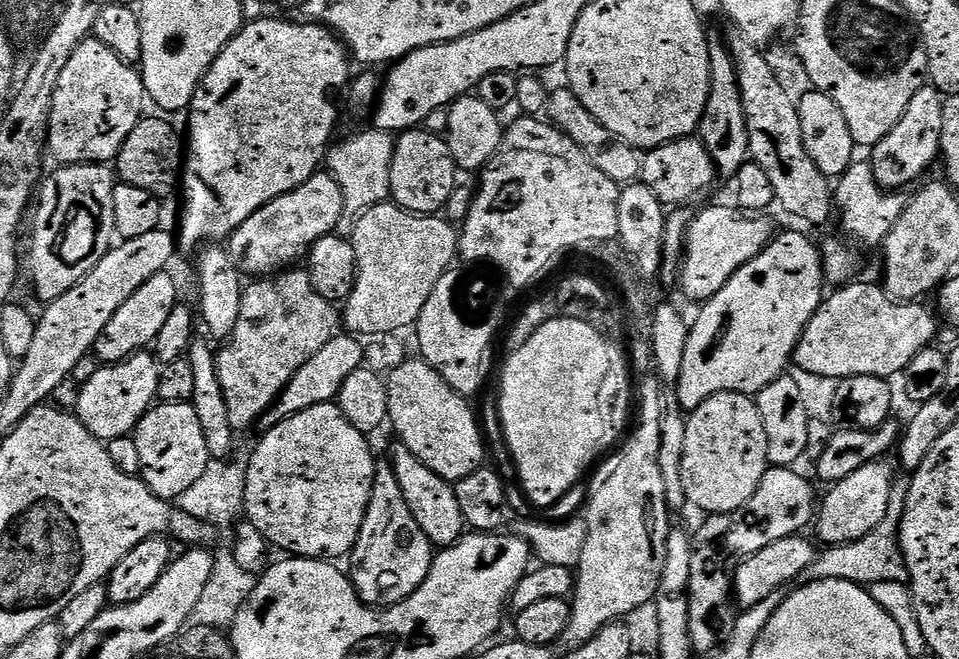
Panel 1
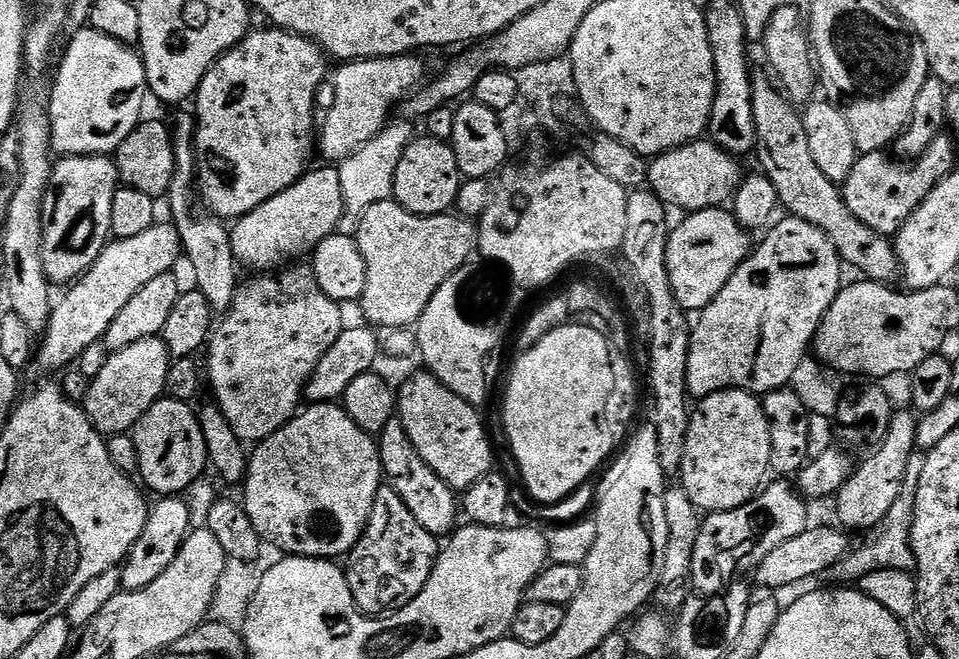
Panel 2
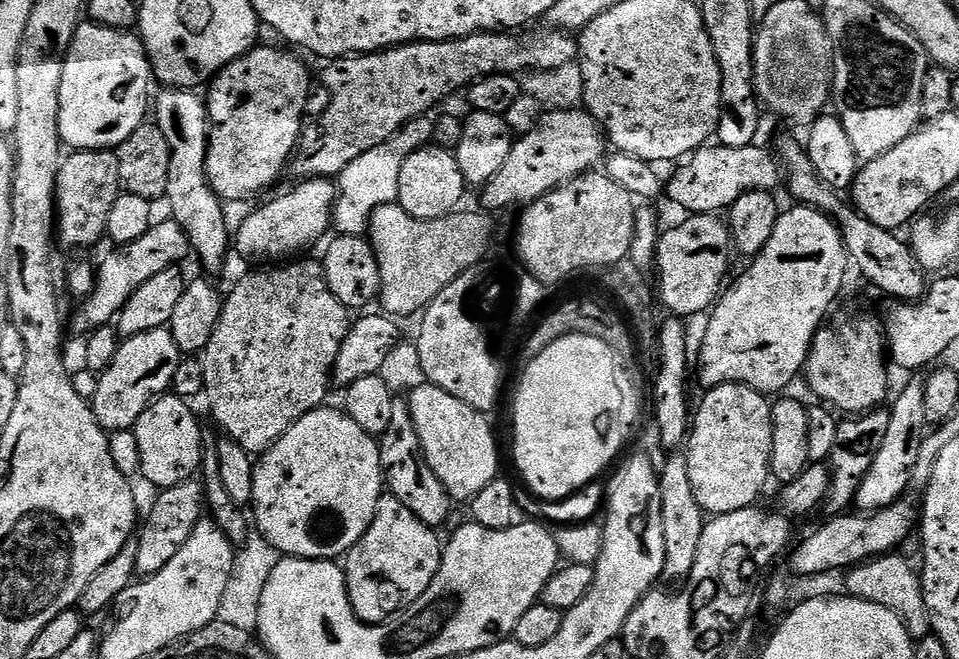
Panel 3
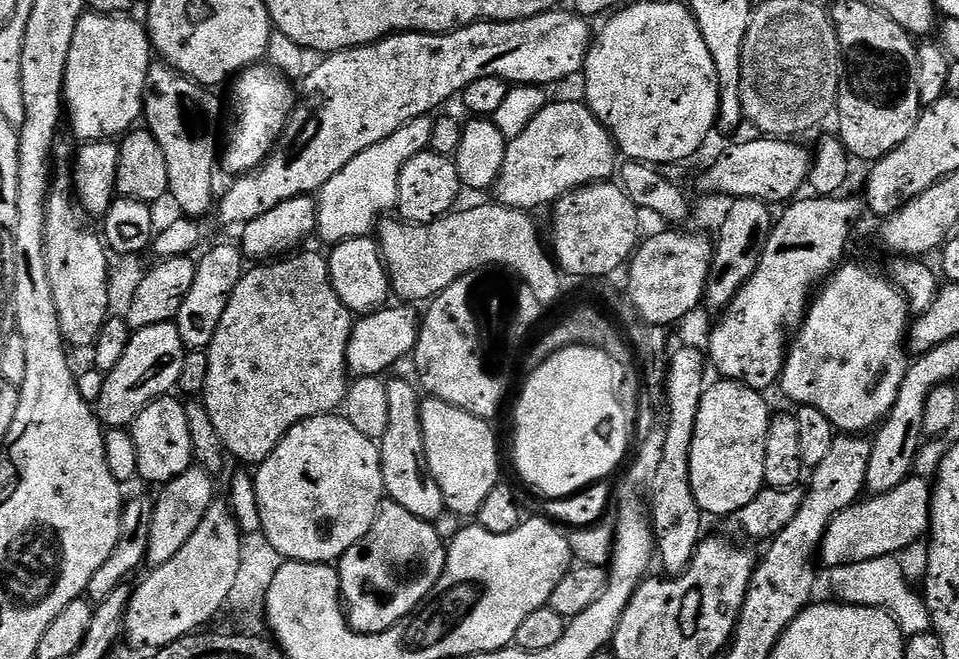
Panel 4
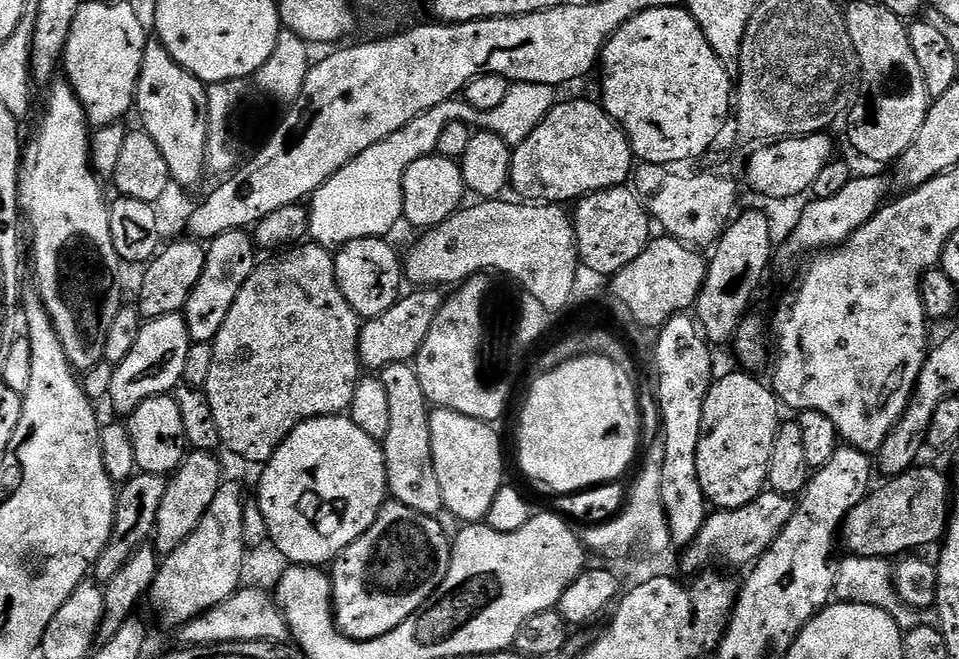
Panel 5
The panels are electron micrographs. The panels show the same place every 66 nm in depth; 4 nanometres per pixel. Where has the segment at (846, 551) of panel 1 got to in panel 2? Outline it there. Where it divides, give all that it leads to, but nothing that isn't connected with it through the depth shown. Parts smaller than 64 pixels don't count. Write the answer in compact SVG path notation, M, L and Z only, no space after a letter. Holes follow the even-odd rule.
M917 450L912 452L907 459L906 475L902 480L902 489L899 496L895 498L890 506L890 512L882 527L877 531L876 540L862 545L860 548L851 549L849 553L839 560L834 566L827 570L824 575L825 581L832 586L852 586L858 584L860 580L868 574L877 570L892 569L903 572L913 571L916 566L912 544L909 541L910 530L913 526L913 508L917 501L919 479L925 469L925 451Z

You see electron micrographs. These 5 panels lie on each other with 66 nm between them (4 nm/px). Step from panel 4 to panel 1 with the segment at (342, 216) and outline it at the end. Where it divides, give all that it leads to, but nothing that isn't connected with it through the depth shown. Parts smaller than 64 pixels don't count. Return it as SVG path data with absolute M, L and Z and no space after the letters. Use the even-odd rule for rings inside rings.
M372 126L369 127L369 132L360 132L338 144L328 153L326 168L336 179L338 186L342 186L345 217L358 218L375 204L383 204L391 197L390 162L394 158L396 136Z

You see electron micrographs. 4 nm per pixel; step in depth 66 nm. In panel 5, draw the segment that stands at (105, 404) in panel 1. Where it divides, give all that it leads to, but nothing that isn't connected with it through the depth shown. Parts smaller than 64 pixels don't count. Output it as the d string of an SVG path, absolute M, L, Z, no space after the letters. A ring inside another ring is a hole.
M181 313L166 314L157 320L141 323L138 342L134 342L134 350L130 350L130 354L126 354L126 358L122 358L122 362L115 365L114 382L110 386L110 394L108 395L110 404L113 404L118 411L124 412L123 414L130 414L139 404L150 398L169 395L184 379L186 354L189 347L188 327Z

